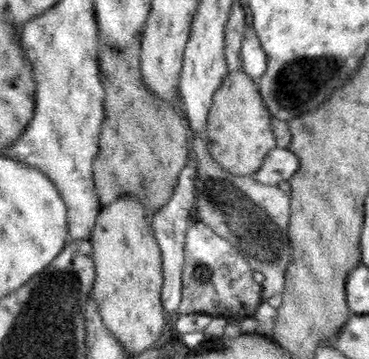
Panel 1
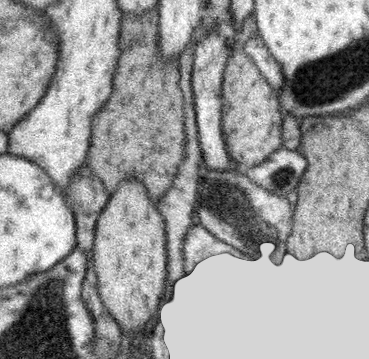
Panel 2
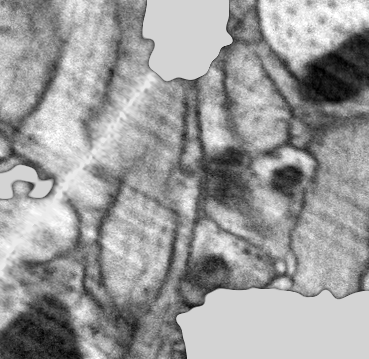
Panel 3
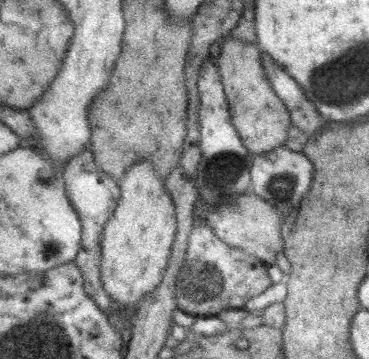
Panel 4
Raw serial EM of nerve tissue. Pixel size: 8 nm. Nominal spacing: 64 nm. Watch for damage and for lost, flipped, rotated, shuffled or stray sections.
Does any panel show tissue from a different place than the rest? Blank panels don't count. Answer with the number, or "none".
none

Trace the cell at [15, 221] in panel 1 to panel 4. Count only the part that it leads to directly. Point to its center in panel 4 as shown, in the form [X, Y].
[14, 218]

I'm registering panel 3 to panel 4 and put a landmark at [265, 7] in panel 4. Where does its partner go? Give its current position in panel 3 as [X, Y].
[267, 4]

